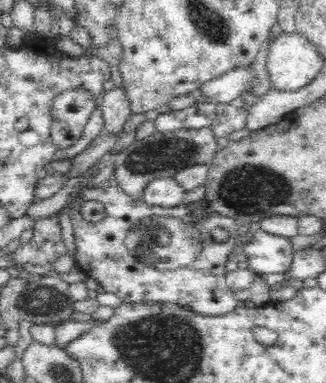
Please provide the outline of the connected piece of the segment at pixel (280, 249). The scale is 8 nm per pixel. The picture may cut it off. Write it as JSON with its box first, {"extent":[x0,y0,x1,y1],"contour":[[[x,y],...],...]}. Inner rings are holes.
{"extent":[240,230,294,274],"contour":[[[256,230],[250,240],[240,241],[248,267],[256,274],[284,273],[291,269],[294,250],[290,239]]]}

